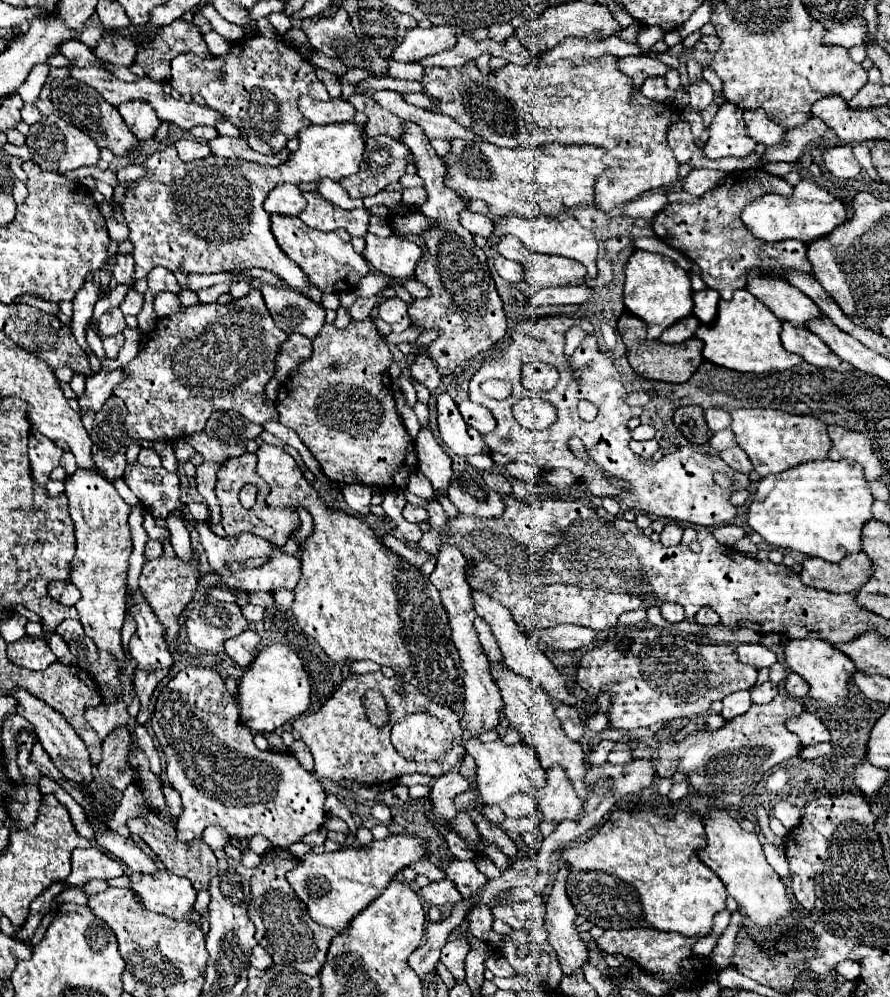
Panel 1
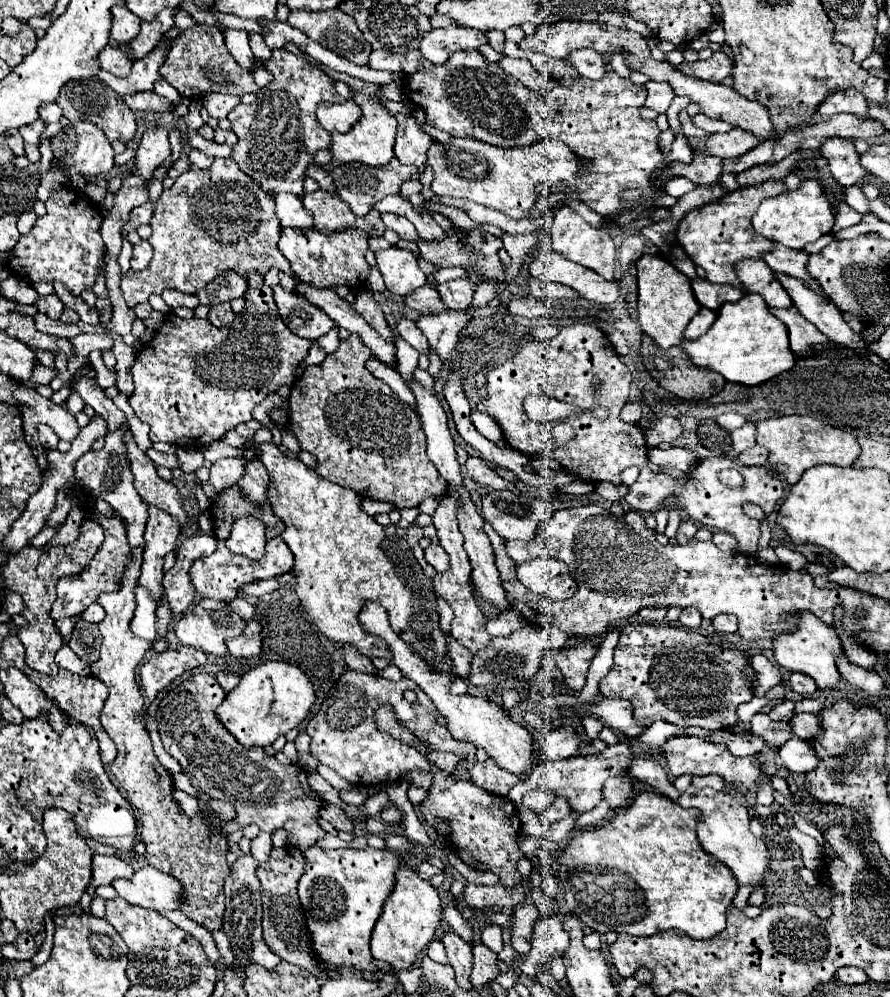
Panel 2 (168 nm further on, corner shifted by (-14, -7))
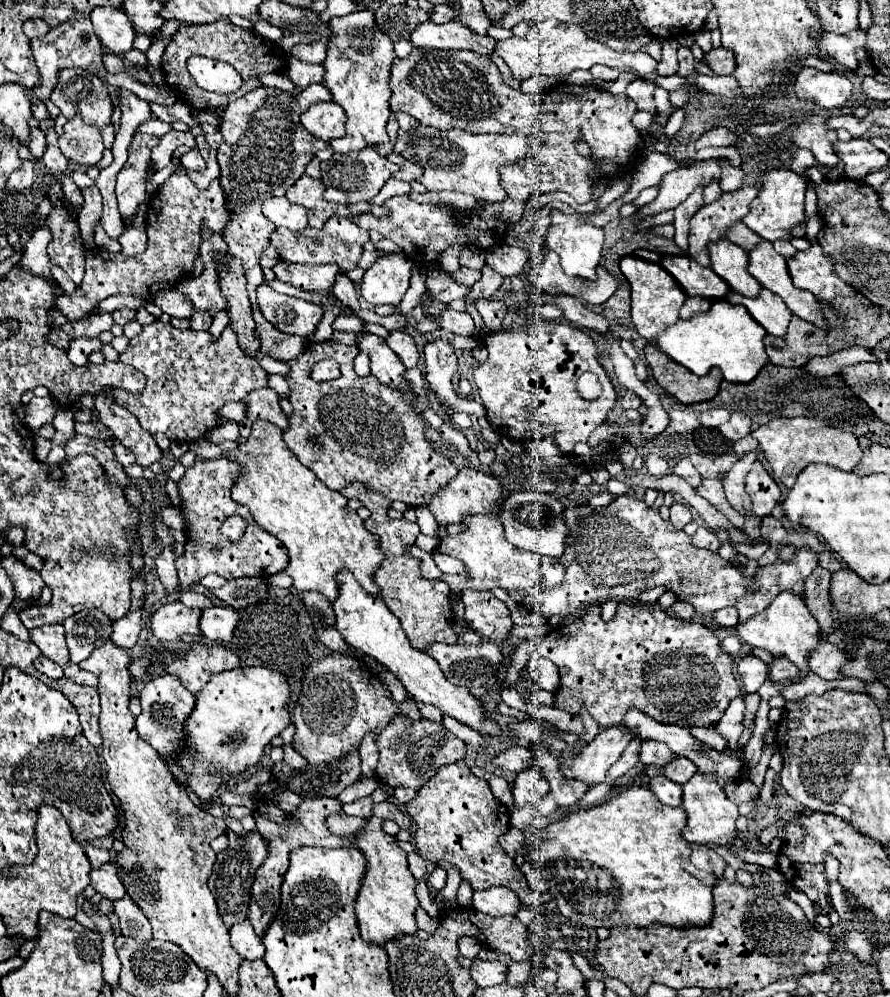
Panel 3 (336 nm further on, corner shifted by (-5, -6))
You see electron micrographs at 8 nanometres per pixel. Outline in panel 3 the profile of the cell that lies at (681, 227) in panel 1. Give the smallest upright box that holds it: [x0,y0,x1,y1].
[689,185,759,265]

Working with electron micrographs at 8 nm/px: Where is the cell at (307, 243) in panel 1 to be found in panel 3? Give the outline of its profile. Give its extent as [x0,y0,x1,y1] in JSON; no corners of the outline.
[271,217,369,273]

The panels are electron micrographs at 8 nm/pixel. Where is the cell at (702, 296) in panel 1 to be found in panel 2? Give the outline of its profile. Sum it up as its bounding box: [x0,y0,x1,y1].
[692,278,742,312]

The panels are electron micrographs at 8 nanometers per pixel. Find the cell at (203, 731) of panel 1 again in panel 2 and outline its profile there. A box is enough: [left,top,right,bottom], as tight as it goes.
[156,672,326,852]

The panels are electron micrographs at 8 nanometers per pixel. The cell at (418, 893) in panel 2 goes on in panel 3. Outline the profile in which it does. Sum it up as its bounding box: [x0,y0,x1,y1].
[351,815,419,945]

